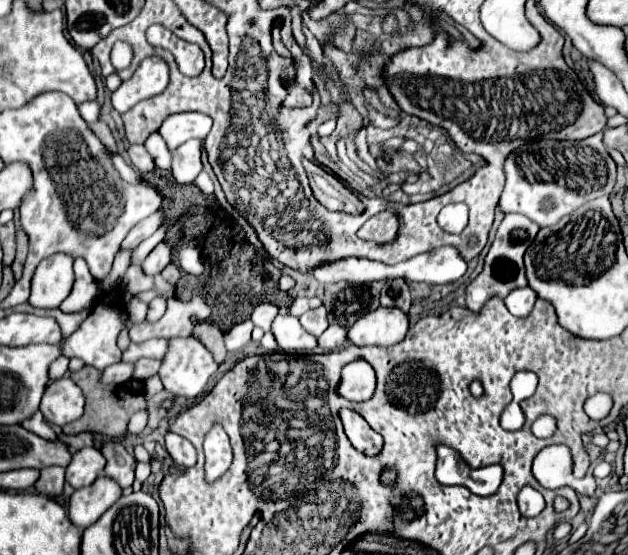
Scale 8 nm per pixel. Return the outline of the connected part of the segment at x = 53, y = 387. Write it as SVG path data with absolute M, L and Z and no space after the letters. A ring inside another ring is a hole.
M61 378L61 380L53 380L47 386L41 400L41 412L51 424L65 426L67 422L77 420L83 414L83 408L63 406L63 378Z

